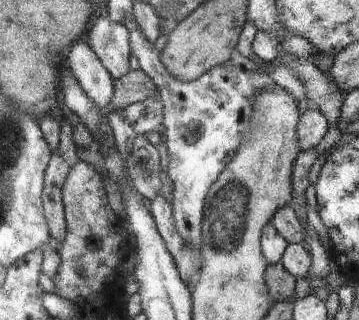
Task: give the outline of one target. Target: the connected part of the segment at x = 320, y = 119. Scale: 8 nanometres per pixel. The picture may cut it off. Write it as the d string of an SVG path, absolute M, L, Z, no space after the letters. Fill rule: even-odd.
M314 105L299 115L297 138L301 150L313 150L328 131L328 120Z

